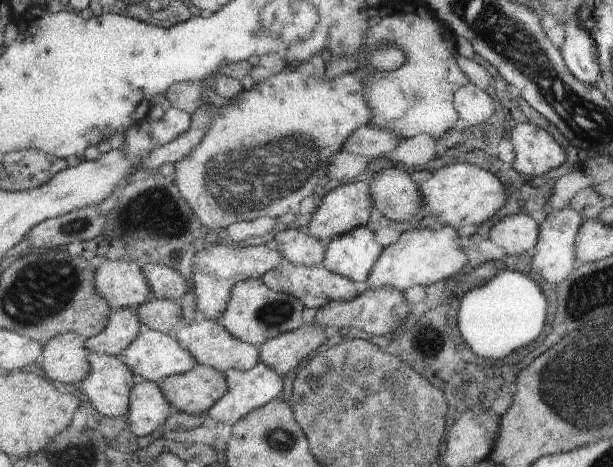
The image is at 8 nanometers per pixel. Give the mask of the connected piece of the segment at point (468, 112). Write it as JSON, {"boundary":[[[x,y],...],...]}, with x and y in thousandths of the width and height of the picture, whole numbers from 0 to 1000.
{"boundary":[[[772,178],[749,188],[742,201],[742,229],[765,270],[786,266],[793,257],[803,253],[803,244],[809,240],[806,231],[806,214],[793,201],[791,193],[783,191]]]}

